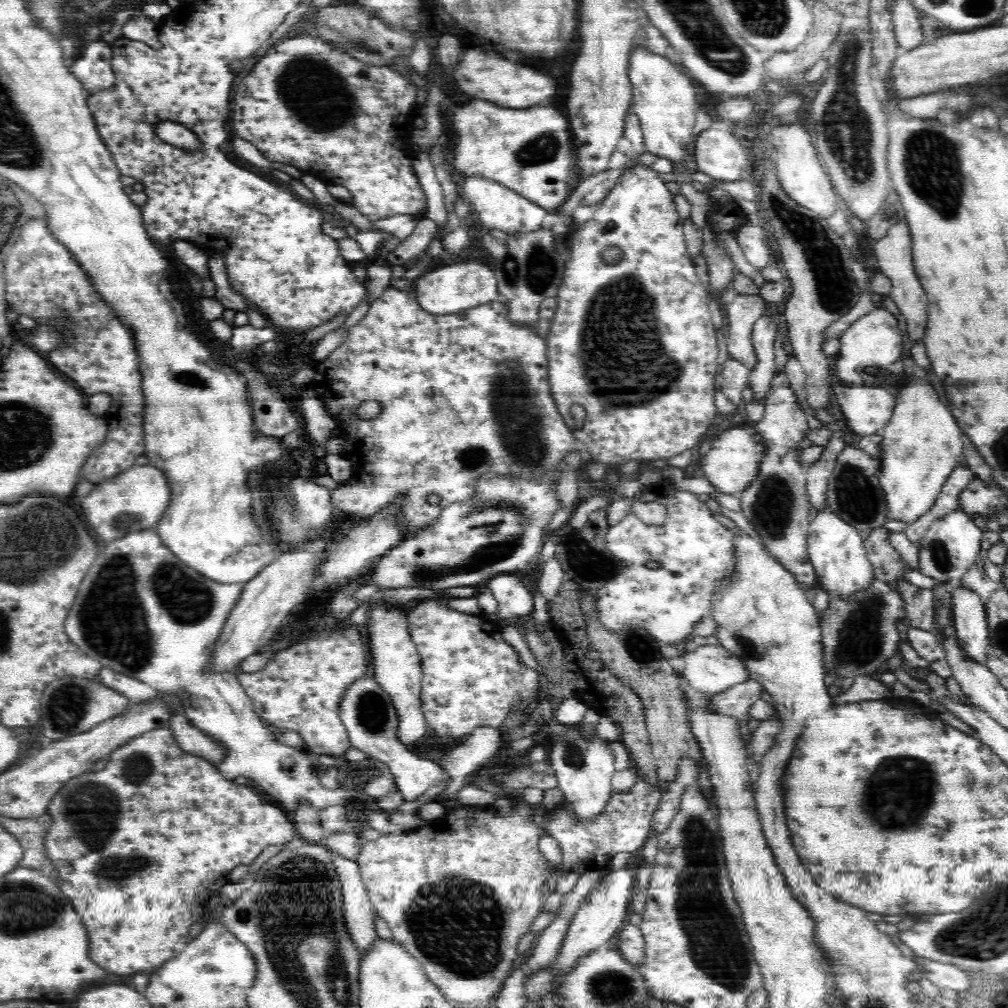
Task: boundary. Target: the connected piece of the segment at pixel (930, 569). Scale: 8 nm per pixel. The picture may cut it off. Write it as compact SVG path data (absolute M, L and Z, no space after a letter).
M962 509L949 512L945 517L931 524L919 540L920 571L941 584L959 583L972 566L979 565L982 533L970 515L966 515Z

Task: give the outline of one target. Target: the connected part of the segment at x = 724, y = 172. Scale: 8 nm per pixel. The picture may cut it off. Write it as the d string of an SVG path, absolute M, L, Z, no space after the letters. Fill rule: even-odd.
M714 125L700 133L693 147L694 165L696 169L720 181L740 180L744 169L748 169L748 151L735 138L732 130L726 130L721 125Z

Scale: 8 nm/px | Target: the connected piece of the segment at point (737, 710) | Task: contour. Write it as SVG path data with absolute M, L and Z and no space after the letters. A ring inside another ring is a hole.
M748 680L732 686L724 693L712 695L712 700L705 704L708 713L714 716L732 716L742 718L748 714L750 706L760 700L765 689L758 682Z

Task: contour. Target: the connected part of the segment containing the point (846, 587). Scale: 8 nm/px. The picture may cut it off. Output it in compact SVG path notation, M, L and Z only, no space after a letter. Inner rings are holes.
M827 504L811 519L807 552L819 576L820 589L829 592L831 597L848 598L850 594L864 591L875 578L874 567L869 562L859 530L844 522Z

